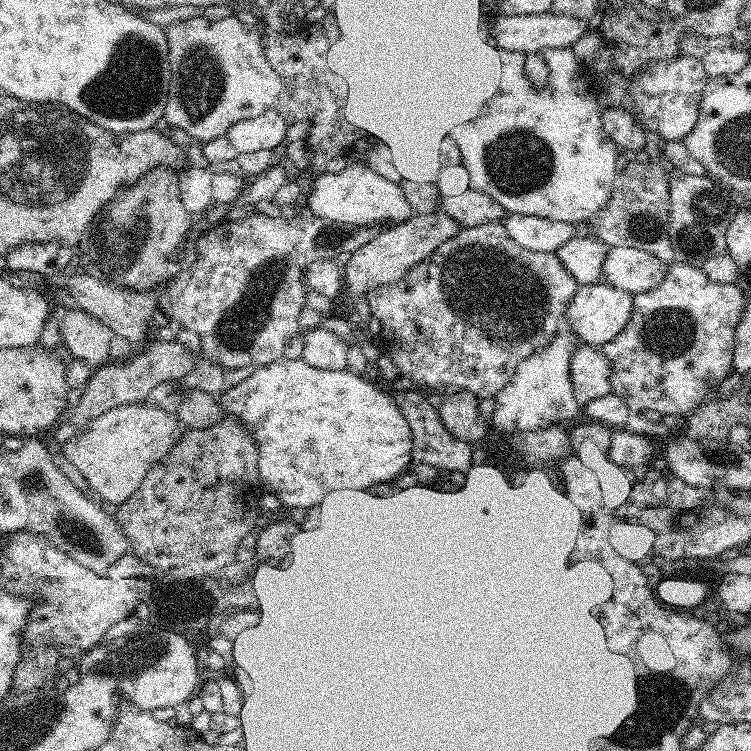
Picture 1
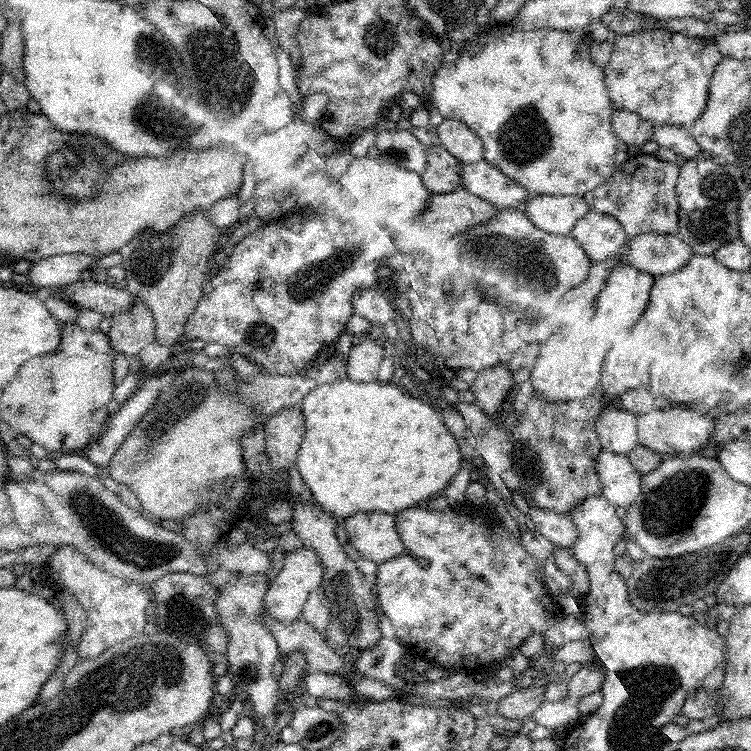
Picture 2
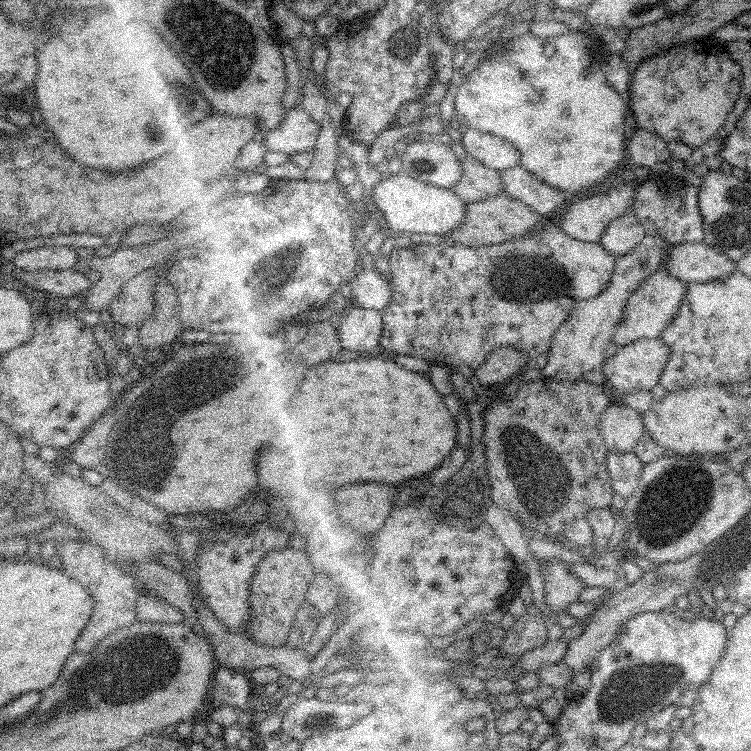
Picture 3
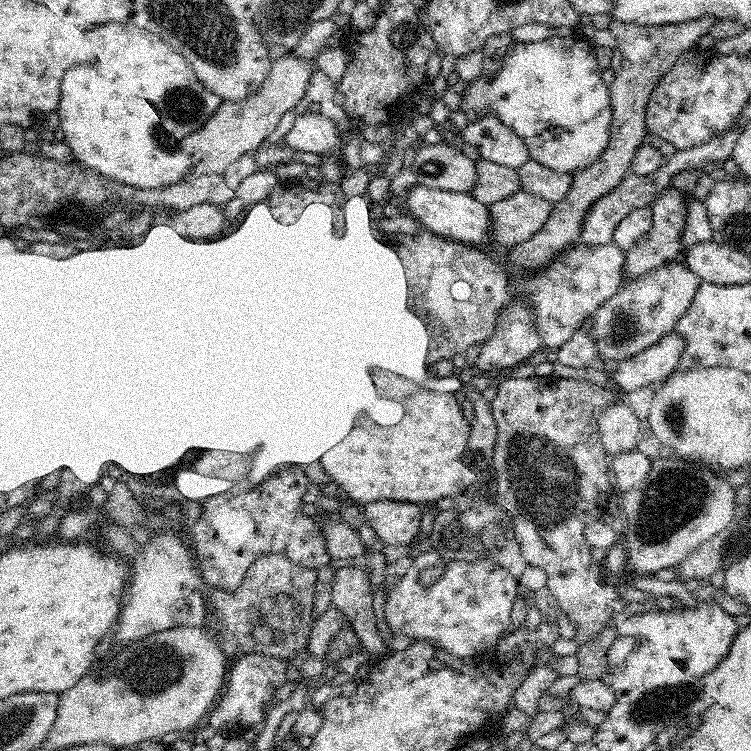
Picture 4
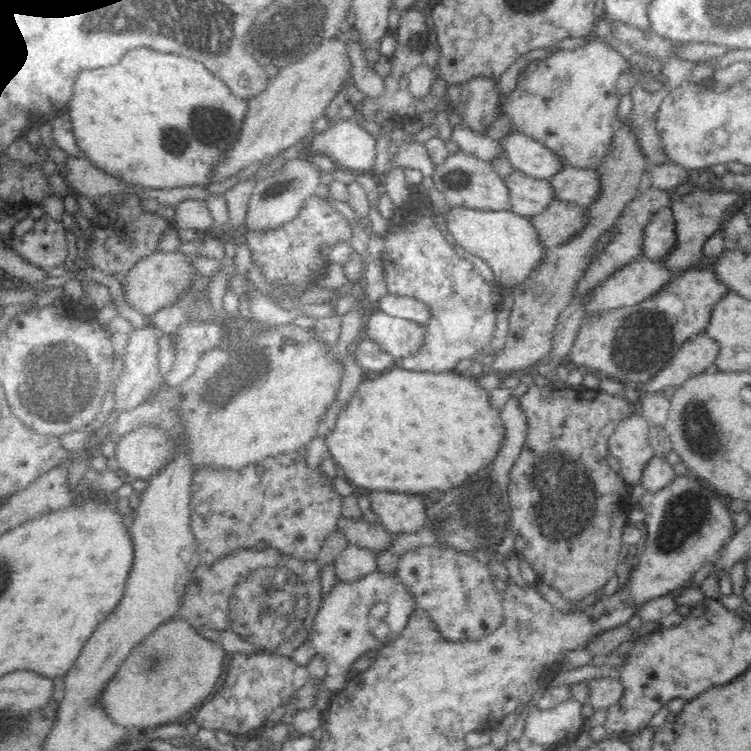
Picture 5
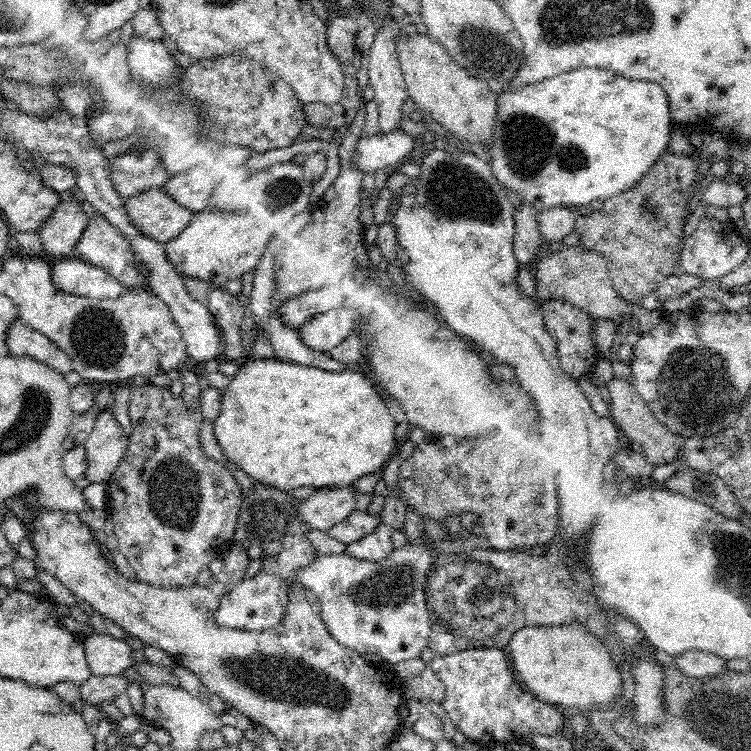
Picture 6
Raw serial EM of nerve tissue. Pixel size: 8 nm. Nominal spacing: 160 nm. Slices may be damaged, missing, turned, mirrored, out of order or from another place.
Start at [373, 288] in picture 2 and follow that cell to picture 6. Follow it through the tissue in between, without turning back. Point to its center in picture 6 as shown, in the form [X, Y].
[301, 309]

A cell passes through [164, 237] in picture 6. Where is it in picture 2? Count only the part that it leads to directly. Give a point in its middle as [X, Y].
[448, 215]

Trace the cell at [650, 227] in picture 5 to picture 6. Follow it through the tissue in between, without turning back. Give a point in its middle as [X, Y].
[60, 233]

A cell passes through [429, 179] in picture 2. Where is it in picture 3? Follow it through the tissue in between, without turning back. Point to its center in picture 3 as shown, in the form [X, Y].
[479, 183]

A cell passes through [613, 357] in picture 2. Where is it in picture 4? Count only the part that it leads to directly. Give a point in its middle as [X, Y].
[657, 362]

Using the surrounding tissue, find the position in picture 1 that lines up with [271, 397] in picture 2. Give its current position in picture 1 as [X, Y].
[239, 382]

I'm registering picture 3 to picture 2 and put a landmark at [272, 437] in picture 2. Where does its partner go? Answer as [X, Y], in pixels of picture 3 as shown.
[264, 427]

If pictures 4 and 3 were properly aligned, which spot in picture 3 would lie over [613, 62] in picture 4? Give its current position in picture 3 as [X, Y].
[619, 64]

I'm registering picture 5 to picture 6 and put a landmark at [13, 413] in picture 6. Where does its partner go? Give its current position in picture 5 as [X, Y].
[730, 419]

